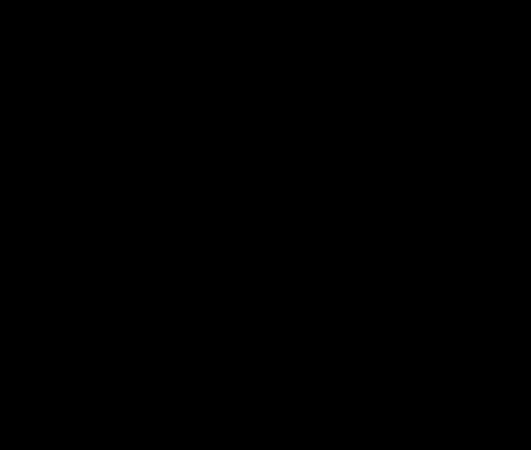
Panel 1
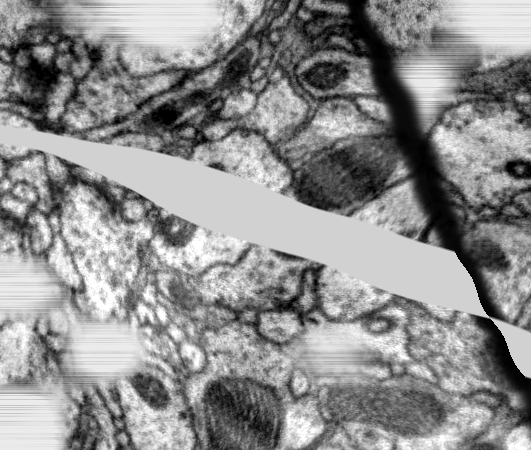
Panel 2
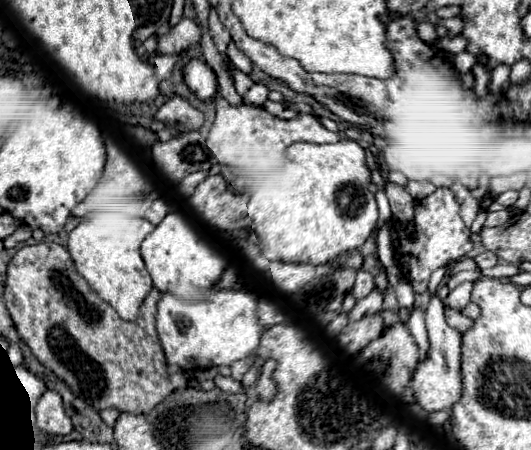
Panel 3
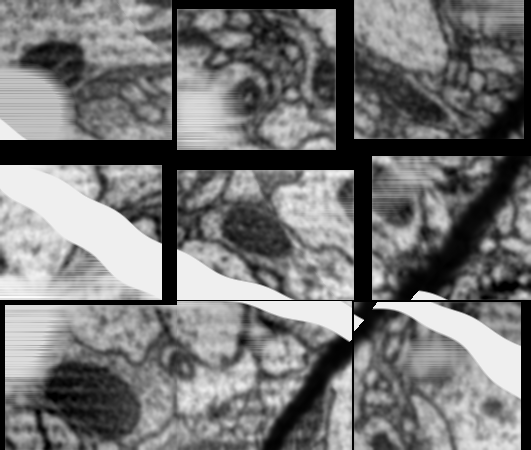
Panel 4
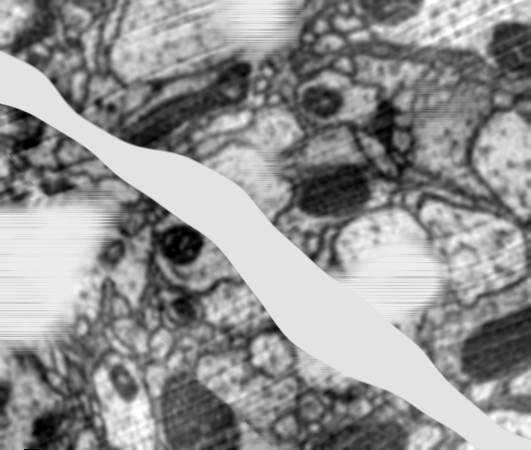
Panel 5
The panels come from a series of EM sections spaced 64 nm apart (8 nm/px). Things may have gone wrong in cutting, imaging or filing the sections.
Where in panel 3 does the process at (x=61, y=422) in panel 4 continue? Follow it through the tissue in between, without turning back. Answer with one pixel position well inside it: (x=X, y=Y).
(x=50, y=416)

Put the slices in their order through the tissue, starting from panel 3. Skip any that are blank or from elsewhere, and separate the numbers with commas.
3, 2, 5, 4

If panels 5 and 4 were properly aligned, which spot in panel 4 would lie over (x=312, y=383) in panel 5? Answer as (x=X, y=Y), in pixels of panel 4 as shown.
(x=244, y=391)

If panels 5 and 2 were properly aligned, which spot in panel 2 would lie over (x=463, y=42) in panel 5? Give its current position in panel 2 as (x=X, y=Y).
(x=404, y=41)

